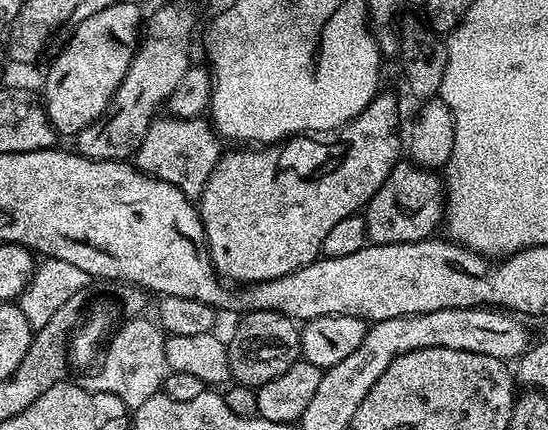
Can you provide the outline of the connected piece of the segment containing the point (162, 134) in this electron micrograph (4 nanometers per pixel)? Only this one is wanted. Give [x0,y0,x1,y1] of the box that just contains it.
[135,116,223,200]

